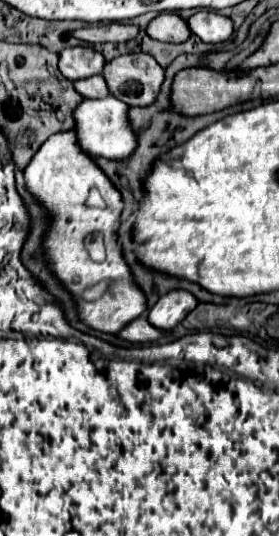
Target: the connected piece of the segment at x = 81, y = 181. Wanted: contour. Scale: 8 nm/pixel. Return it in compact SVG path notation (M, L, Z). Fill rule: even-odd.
M74 131L52 135L36 151L32 161L24 169L24 181L26 181L28 193L48 211L50 223L46 225L46 231L44 231L44 237L42 237L44 261L46 261L46 267L50 269L50 273L74 297L80 323L84 323L90 329L102 331L102 333L112 333L112 331L120 331L126 323L140 317L146 311L146 297L132 283L130 273L128 273L128 265L124 263L120 245L116 241L116 227L118 227L118 219L120 219L120 213L122 213L122 197L118 195L118 191L114 191L114 187L110 187L110 183L106 183L106 175L102 175L102 171L98 171L98 167L94 167L94 163L90 163L90 157L82 149L78 149L78 143L74 139ZM94 187L100 191L100 195L106 203L106 207L102 207L102 209L88 209L84 205L90 189L94 189ZM98 233L102 235L104 247L106 247L106 259L102 263L92 261L90 255L88 255L88 249L84 245L86 237L94 239Z

